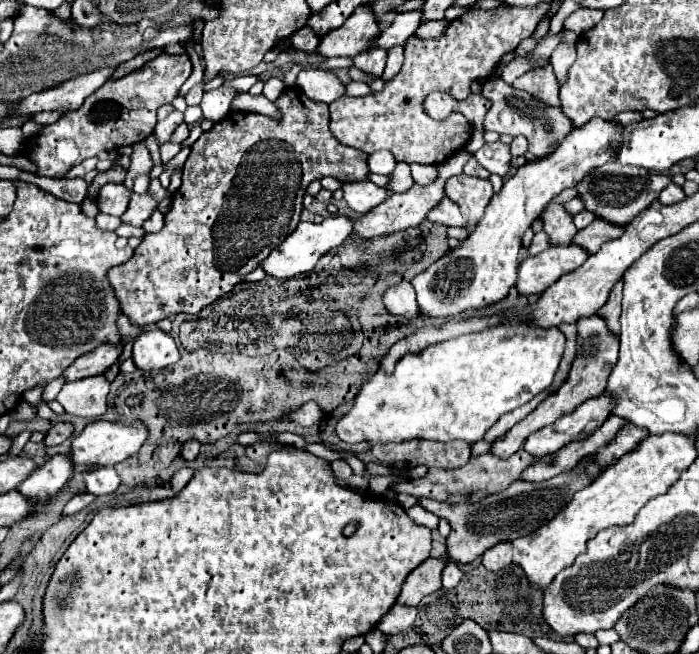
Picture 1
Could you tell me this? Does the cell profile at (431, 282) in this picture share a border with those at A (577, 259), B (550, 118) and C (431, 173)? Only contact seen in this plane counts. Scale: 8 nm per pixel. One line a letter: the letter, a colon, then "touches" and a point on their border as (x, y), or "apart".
A: touches (516, 274)
B: touches (557, 146)
C: apart

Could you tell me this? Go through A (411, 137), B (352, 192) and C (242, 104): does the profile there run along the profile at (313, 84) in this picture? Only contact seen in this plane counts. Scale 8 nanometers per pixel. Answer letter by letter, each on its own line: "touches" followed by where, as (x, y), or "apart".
A: touches (336, 99)
B: apart
C: apart

